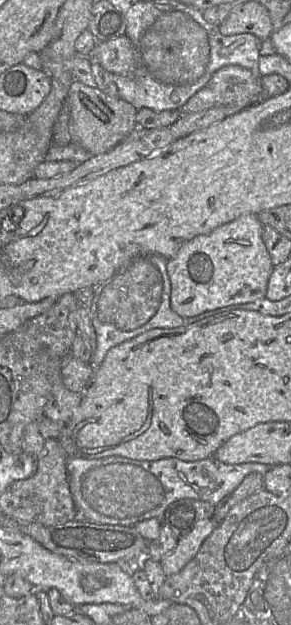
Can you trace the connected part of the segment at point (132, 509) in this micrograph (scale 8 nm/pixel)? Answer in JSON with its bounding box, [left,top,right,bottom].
[66,456,269,527]

